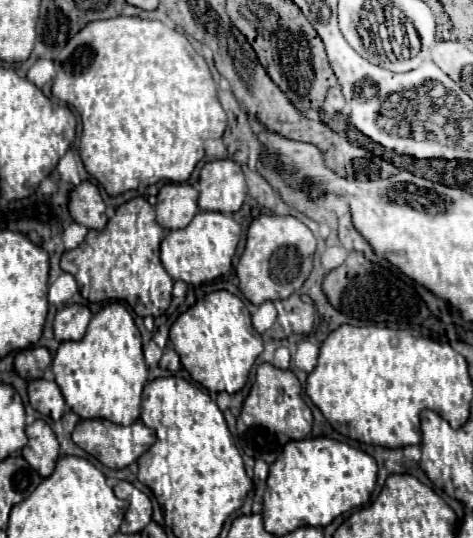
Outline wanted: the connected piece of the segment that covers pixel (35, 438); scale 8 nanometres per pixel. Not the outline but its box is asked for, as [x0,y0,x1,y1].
[22,419,58,477]

